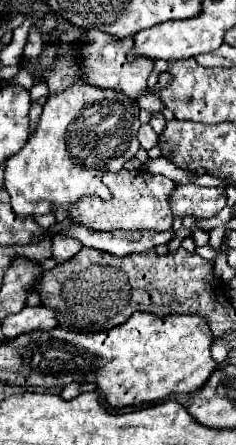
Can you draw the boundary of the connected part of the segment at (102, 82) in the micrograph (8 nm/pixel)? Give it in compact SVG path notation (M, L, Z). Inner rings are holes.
M88 30L88 36L84 40L84 48L80 52L86 68L84 68L84 80L92 86L98 88L110 88L116 92L124 92L126 96L130 96L132 100L136 100L138 96L148 92L148 76L154 70L154 62L146 60L146 58L136 58L136 62L128 64L126 62L126 54L128 48L132 46L132 38L122 38L122 40L114 40L114 36L106 36L106 32L98 32L98 30ZM90 48L90 54L88 54Z

